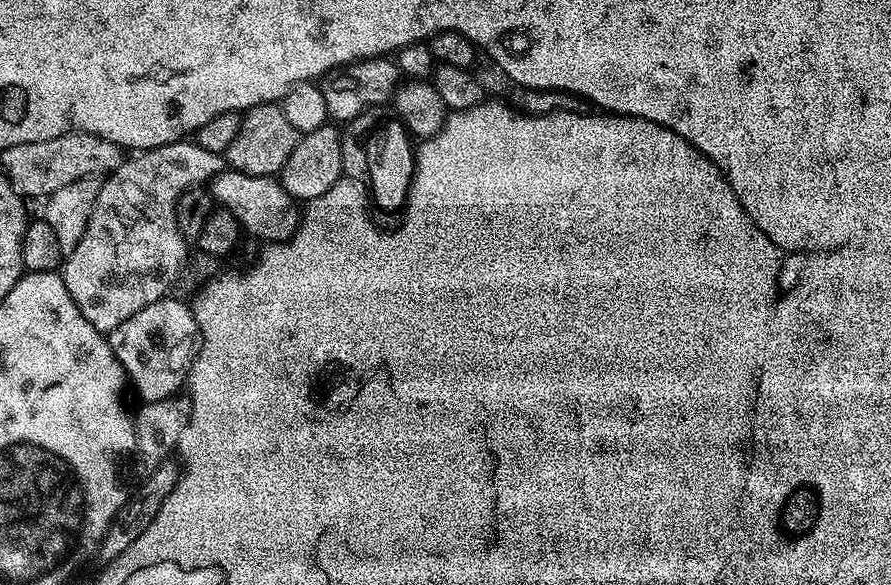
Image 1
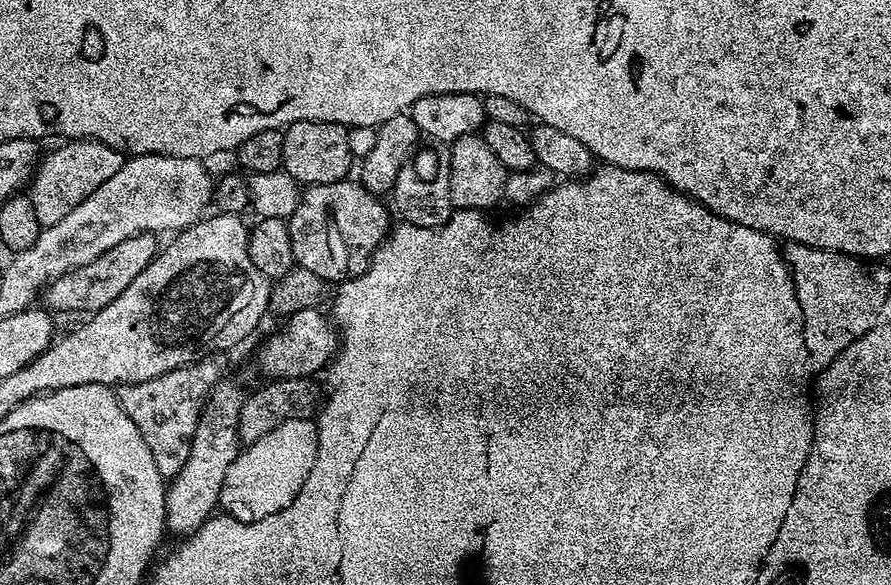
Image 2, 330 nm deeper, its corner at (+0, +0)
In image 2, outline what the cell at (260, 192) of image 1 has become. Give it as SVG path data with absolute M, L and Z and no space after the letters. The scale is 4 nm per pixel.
M352 178L307 185L300 193L297 208L287 219L290 246L294 250L296 264L329 282L343 282L353 276L361 276L368 269L368 262L374 250L378 250L378 246L390 231L390 223L388 224L390 208L387 203L384 205L383 202L385 201L379 195L366 190L363 184Z

